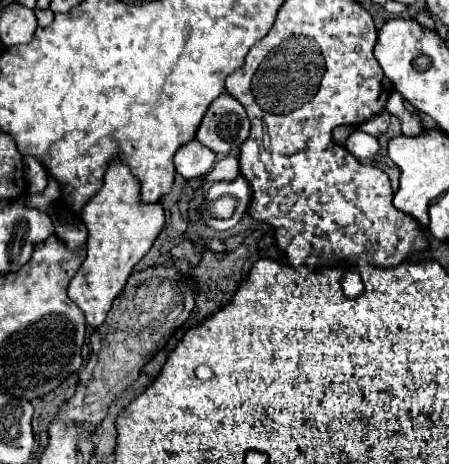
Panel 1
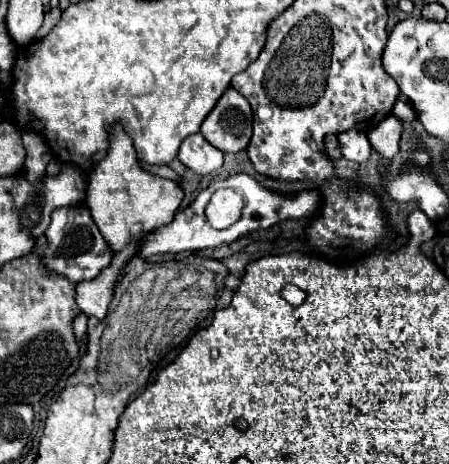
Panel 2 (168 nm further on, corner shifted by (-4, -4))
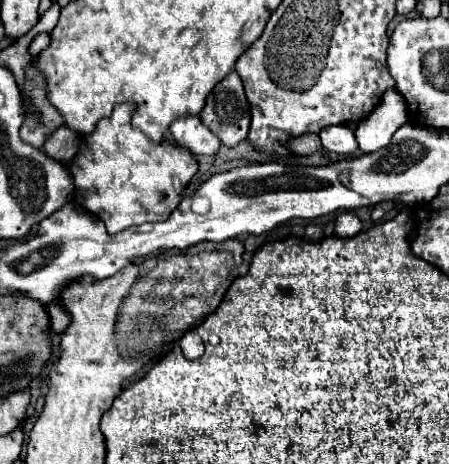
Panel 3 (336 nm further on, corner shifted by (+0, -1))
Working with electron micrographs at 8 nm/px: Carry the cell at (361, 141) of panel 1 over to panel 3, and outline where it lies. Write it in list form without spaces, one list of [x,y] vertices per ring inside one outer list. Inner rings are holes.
[[[328,126],[328,128],[322,128],[318,136],[322,140],[324,150],[334,152],[334,154],[348,156],[348,154],[354,154],[356,148],[358,148],[354,132],[350,128],[346,128],[346,126]]]

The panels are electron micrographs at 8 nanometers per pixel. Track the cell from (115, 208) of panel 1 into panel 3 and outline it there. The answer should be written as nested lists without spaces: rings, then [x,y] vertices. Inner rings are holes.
[[[126,102],[118,104],[112,112],[110,118],[102,118],[94,132],[84,136],[84,146],[88,146],[94,152],[94,158],[88,160],[84,154],[76,154],[70,172],[74,178],[74,196],[76,202],[88,212],[100,216],[104,220],[108,234],[116,234],[124,228],[130,228],[134,224],[144,224],[144,222],[160,222],[170,216],[170,212],[180,204],[182,192],[192,180],[192,176],[198,172],[198,162],[192,158],[192,152],[184,152],[184,148],[178,148],[178,144],[172,142],[152,142],[148,136],[144,136],[140,130],[136,130],[130,120],[132,112],[136,110],[136,104]]]

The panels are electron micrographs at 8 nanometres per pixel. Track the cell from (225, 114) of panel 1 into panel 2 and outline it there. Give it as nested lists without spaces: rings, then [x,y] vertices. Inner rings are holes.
[[[230,87],[204,119],[200,133],[222,153],[244,151],[252,137],[250,103],[236,89]]]

